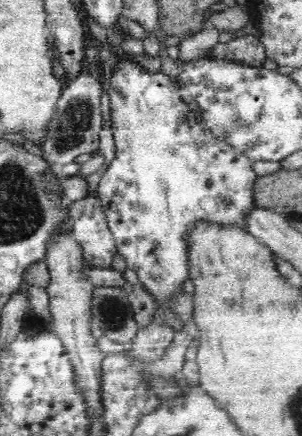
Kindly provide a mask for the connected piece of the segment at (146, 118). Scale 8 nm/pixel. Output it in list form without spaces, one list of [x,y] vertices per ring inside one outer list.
[[[119,53],[119,61],[117,63],[117,66],[115,67],[115,72],[113,73],[113,76],[111,77],[111,86],[108,89],[109,92],[109,99],[111,100],[111,130],[113,131],[113,137],[115,139],[115,146],[116,146],[116,156],[106,167],[106,171],[104,171],[104,174],[102,175],[98,187],[96,189],[96,192],[98,194],[99,198],[99,204],[100,207],[102,207],[102,213],[103,217],[106,217],[106,225],[108,228],[110,228],[110,233],[112,233],[112,236],[114,236],[114,245],[116,246],[116,251],[118,254],[122,255],[122,258],[126,259],[126,267],[127,269],[133,269],[139,277],[139,280],[143,283],[144,288],[146,288],[146,291],[150,294],[150,297],[154,298],[154,302],[158,304],[158,307],[162,305],[162,307],[171,307],[173,306],[174,302],[177,302],[177,299],[181,297],[181,295],[184,293],[184,281],[188,281],[188,278],[190,277],[190,266],[189,266],[189,235],[192,234],[192,231],[196,230],[196,227],[198,225],[202,225],[202,223],[205,223],[205,225],[214,225],[218,226],[218,229],[229,229],[230,226],[234,226],[234,229],[240,229],[240,230],[246,230],[248,231],[248,223],[247,219],[250,214],[253,213],[253,211],[256,211],[258,209],[258,205],[256,204],[255,197],[254,197],[254,186],[257,180],[258,175],[256,175],[256,172],[254,171],[252,161],[249,160],[246,157],[246,154],[243,154],[242,152],[236,151],[224,138],[217,139],[214,134],[211,133],[210,128],[203,125],[203,122],[198,122],[197,117],[195,115],[195,112],[190,110],[188,107],[188,104],[182,100],[180,97],[180,91],[178,91],[178,87],[174,83],[174,80],[172,79],[173,76],[165,75],[163,72],[157,72],[157,73],[149,73],[148,71],[145,71],[139,64],[134,62],[132,60],[132,57],[129,56],[126,53]]]

